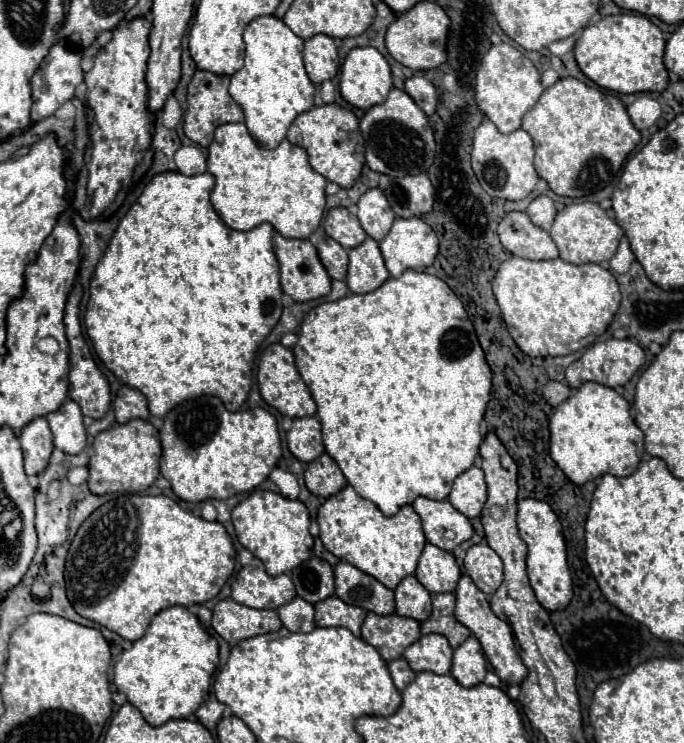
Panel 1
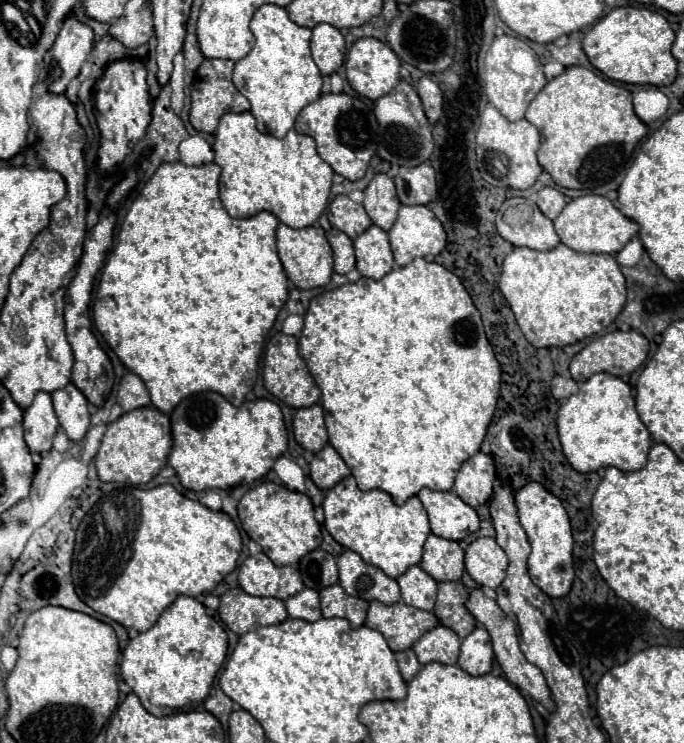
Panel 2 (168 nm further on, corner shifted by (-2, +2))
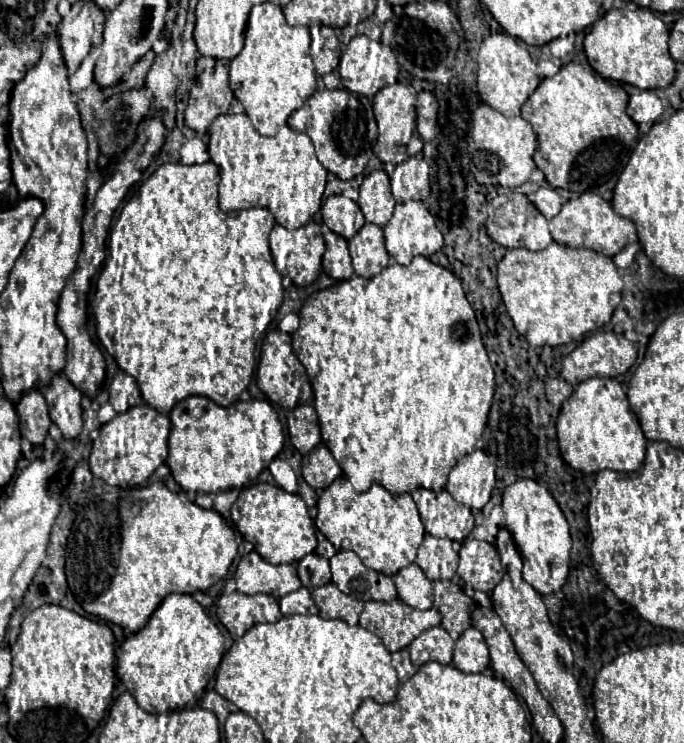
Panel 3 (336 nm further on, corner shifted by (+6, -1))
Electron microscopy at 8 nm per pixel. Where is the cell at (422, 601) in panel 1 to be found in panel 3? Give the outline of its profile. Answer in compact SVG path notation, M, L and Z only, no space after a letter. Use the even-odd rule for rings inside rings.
M408 564L406 568L402 568L394 576L394 582L398 586L398 596L404 604L418 610L432 608L432 582L416 564Z

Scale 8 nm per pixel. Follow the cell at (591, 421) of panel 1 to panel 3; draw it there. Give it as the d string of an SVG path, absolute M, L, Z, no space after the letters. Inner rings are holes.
M594 376L580 382L574 394L564 400L558 420L558 448L568 466L580 472L596 472L612 468L618 472L634 472L642 468L646 458L644 432L630 410L622 384L608 376Z

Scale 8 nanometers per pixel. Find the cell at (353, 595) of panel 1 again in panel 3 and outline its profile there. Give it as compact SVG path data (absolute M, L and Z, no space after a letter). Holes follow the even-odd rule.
M338 550L330 558L330 574L332 582L348 596L356 596L356 600L380 600L390 602L398 598L396 584L390 576L384 576L376 570L366 568L360 558L350 550Z

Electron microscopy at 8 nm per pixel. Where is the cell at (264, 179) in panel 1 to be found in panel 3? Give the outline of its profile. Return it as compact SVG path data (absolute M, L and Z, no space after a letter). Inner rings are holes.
M220 114L210 126L208 150L218 166L218 206L234 216L252 206L268 208L276 222L288 230L304 226L320 210L328 170L318 162L310 138L284 126L276 136L260 136L246 114Z

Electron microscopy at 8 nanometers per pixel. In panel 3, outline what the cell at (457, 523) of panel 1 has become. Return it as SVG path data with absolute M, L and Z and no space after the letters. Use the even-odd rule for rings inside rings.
M418 488L412 496L418 498L416 504L428 534L448 540L464 540L474 528L472 510L458 504L446 490L432 492Z

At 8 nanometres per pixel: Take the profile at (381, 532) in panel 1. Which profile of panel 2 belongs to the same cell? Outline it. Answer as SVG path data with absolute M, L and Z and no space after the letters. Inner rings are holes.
M348 475L326 493L322 507L328 533L340 545L356 551L366 563L380 567L388 577L398 579L408 567L422 561L422 547L430 535L430 525L426 509L416 495L404 505L396 505L386 491L360 491L354 477Z

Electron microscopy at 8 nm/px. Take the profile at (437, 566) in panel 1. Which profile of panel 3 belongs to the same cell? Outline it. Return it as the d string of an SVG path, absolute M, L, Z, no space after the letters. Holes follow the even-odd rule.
M426 534L416 556L416 564L430 580L450 580L458 568L458 552L454 552L452 540Z

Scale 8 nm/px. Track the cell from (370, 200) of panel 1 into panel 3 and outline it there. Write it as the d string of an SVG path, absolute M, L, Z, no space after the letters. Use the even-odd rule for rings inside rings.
M384 170L370 172L360 184L358 206L366 218L366 222L384 226L392 218L392 210L396 200L390 194L390 178Z

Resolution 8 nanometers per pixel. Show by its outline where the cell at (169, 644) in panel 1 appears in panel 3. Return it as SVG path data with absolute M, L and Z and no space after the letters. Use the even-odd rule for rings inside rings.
M170 594L162 600L148 624L126 638L116 658L116 674L138 706L150 714L194 708L200 690L216 672L224 636L204 608L190 594Z

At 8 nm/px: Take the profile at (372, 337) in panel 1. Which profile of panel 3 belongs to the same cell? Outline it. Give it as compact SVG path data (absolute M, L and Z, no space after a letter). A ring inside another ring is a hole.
M416 256L412 264L408 266L390 264L388 268L384 268L384 272L376 274L374 278L362 278L354 274L352 278L340 280L336 284L338 286L330 286L324 292L320 292L316 298L308 298L302 304L298 312L300 326L298 330L292 332L292 348L296 356L300 358L300 362L304 364L306 374L314 388L314 406L320 420L322 442L328 444L328 450L332 452L332 456L338 458L344 470L344 476L350 480L356 492L366 492L370 484L374 482L382 484L392 494L410 494L416 488L426 488L434 492L444 490L448 482L448 474L458 462L458 458L462 458L464 454L476 448L476 442L480 440L488 424L488 414L494 400L494 368L488 360L486 348L480 338L476 314L464 296L460 278L448 272L446 268L430 262L424 256Z

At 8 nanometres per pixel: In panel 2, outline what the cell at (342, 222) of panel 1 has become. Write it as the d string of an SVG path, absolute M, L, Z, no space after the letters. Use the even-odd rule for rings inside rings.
M338 195L330 201L328 219L332 227L348 233L348 237L352 239L372 225L372 219L368 217L366 209L360 203L354 203L348 195Z

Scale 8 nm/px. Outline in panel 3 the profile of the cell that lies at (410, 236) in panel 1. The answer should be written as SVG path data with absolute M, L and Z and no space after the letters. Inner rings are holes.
M418 200L396 202L394 216L384 226L384 238L386 238L386 248L388 248L390 256L398 264L410 264L414 256L430 256L432 252L436 252L442 246L442 232L436 228L434 218Z

